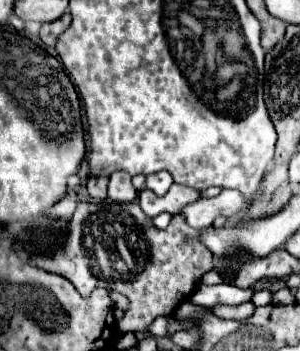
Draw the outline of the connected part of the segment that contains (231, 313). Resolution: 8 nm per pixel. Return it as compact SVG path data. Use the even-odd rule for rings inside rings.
M247 302L247 304L241 304L241 306L217 306L217 308L211 308L217 316L221 318L233 318L233 320L245 320L253 314L255 310L255 304L253 302Z

